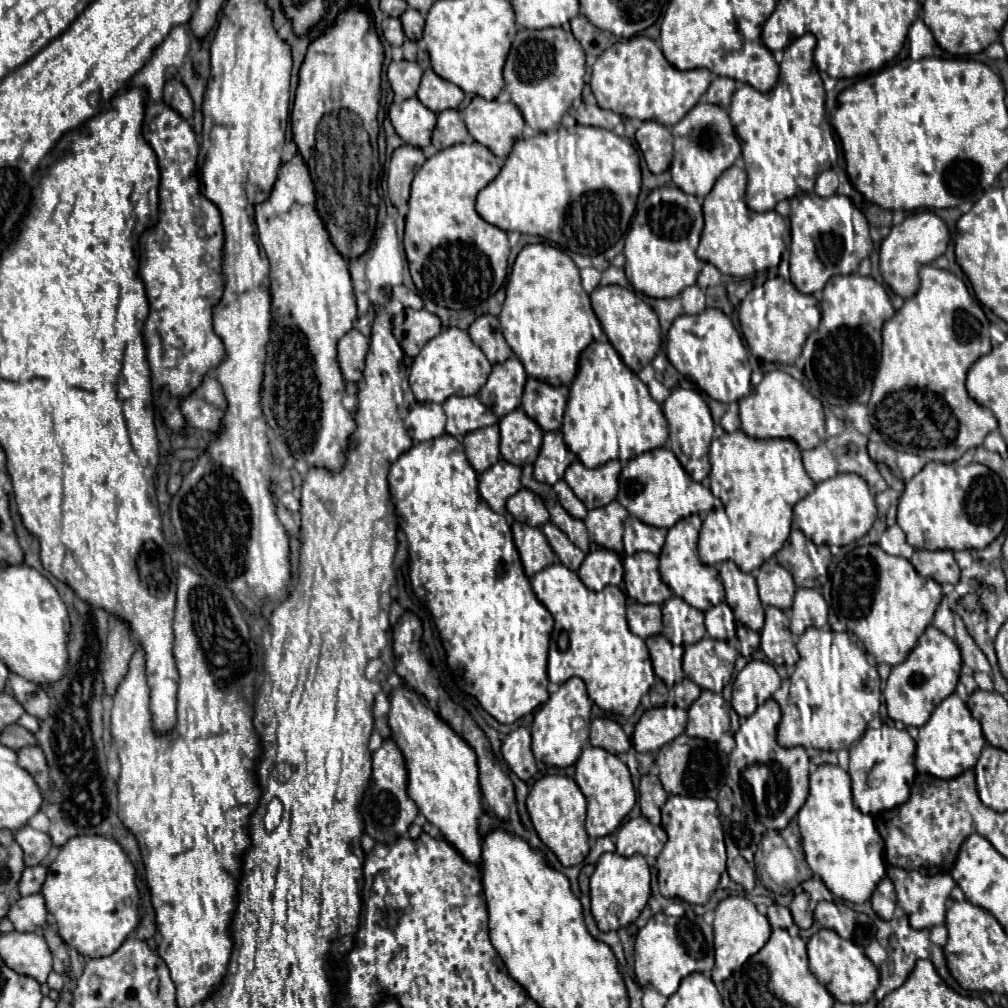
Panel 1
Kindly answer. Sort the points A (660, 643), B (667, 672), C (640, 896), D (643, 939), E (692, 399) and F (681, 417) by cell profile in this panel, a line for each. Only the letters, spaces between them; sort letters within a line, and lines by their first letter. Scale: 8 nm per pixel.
A B
C
D
E F

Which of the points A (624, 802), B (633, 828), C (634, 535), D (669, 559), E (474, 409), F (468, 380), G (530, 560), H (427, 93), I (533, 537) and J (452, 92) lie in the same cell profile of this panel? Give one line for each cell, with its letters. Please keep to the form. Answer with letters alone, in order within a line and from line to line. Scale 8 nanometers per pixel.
A
B
C
D
E
F
G I
H J

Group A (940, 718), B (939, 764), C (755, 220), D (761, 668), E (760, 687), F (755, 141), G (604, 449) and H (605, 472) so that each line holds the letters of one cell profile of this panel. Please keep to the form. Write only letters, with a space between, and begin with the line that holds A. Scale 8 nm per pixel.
A B
C
D E
F
G
H

